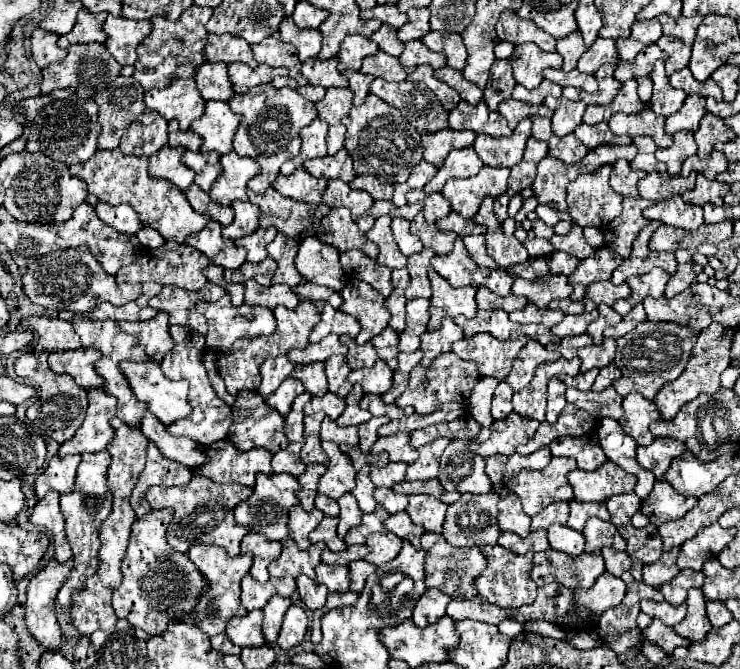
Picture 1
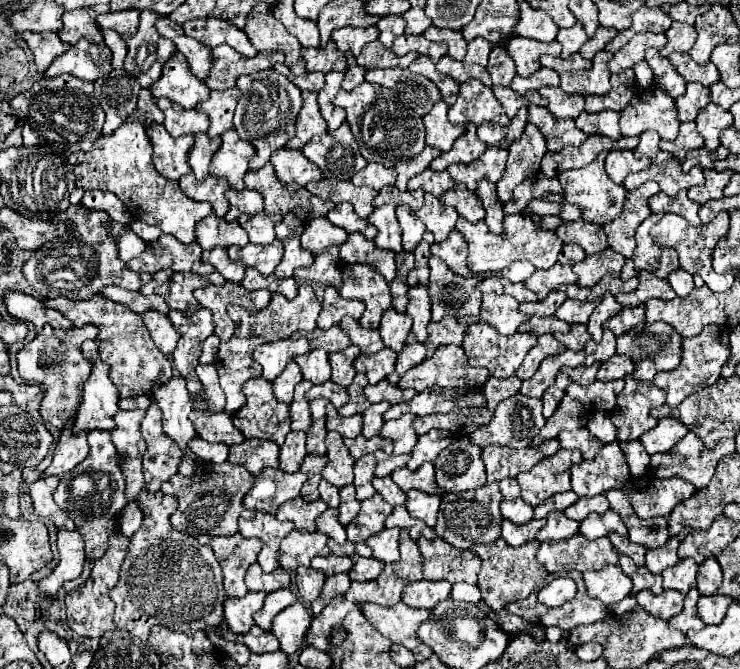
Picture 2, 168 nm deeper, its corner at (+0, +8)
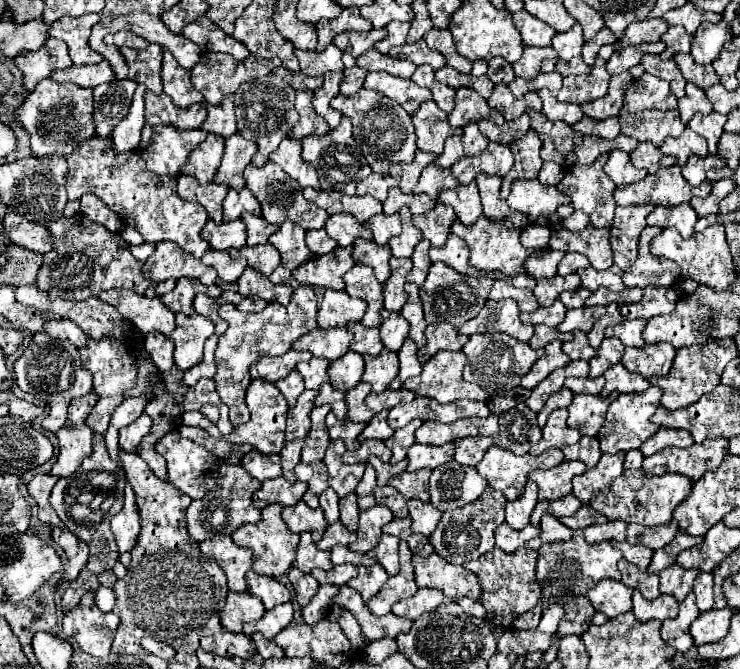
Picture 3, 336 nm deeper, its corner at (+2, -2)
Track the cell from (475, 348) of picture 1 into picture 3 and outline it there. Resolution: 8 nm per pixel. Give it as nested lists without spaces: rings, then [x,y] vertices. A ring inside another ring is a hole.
[[[474,334],[470,336],[468,344],[462,348],[468,362],[464,366],[464,380],[480,384],[486,388],[490,396],[498,396],[500,392],[508,392],[520,384],[520,378],[530,370],[530,366],[544,356],[544,350],[532,350],[528,344],[514,340],[506,334]]]

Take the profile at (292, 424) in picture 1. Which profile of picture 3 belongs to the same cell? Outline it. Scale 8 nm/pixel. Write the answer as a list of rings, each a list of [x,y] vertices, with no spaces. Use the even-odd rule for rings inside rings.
[[[304,390],[298,396],[296,406],[290,408],[288,426],[286,426],[286,442],[306,438],[306,434],[310,430],[310,410],[314,408],[314,404],[312,404],[314,398],[316,398],[314,390]]]

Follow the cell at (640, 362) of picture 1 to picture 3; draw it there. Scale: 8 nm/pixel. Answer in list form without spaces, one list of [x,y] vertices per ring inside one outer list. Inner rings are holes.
[[[668,342],[658,344],[646,344],[642,348],[626,348],[622,356],[622,364],[630,372],[642,374],[646,380],[654,376],[666,376],[672,368],[676,348]]]

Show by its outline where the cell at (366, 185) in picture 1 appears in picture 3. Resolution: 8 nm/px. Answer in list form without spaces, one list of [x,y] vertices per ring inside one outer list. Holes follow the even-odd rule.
[[[370,174],[366,180],[362,180],[362,184],[358,184],[356,194],[358,194],[358,196],[370,194],[370,196],[378,198],[380,202],[384,202],[388,190],[394,188],[394,186],[398,186],[398,180],[396,180],[396,178],[392,178],[392,176],[382,176],[382,174]]]

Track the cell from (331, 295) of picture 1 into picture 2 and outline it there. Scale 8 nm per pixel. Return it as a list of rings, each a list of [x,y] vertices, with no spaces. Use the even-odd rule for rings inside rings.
[[[332,246],[324,252],[320,252],[314,260],[312,266],[308,268],[300,268],[294,272],[294,278],[298,280],[304,280],[304,282],[310,282],[310,280],[316,280],[316,282],[324,282],[324,284],[330,284],[334,288],[340,288],[342,286],[342,266],[340,266],[340,248]]]

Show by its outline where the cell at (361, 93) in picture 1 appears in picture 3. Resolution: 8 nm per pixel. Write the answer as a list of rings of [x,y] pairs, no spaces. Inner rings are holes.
[[[344,52],[342,60],[344,60],[346,68],[344,68],[344,80],[340,84],[340,92],[344,96],[352,96],[364,86],[364,78],[366,78],[368,72],[358,68],[358,64],[356,64],[356,60],[354,60],[354,56],[350,52]]]

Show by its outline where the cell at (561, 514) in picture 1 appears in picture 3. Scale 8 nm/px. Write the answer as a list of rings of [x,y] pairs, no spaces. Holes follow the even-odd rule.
[[[570,494],[570,496],[566,496],[564,500],[554,500],[552,504],[542,504],[542,502],[538,502],[536,504],[536,508],[534,508],[534,512],[532,512],[532,524],[534,526],[540,526],[540,518],[544,516],[544,514],[552,514],[552,516],[556,516],[556,518],[562,518],[562,516],[572,516],[578,508],[580,508],[582,504]]]

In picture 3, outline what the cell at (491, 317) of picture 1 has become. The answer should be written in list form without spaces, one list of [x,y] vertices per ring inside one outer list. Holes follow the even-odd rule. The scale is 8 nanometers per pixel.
[[[488,300],[476,318],[468,320],[458,328],[460,334],[472,336],[478,332],[502,332],[516,340],[530,342],[534,328],[530,324],[522,324],[520,312],[514,300]]]

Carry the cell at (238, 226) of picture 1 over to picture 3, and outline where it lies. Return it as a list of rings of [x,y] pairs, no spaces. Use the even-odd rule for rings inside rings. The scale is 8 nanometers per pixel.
[[[246,188],[242,192],[228,190],[228,194],[224,198],[224,222],[238,220],[242,212],[250,212],[254,216],[260,216],[260,204],[258,204],[258,200]]]

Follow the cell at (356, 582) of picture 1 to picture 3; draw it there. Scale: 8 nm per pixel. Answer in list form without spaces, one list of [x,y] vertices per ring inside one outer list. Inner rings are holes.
[[[380,564],[358,566],[358,576],[352,578],[348,582],[348,586],[358,590],[362,594],[362,598],[368,600],[368,598],[372,598],[384,586],[386,580],[388,580],[388,574],[386,574],[386,570]]]

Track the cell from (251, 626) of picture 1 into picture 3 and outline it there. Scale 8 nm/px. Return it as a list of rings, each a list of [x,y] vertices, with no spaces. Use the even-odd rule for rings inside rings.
[[[230,592],[226,598],[226,606],[220,614],[220,622],[230,632],[242,632],[244,622],[258,620],[258,618],[262,618],[264,612],[266,612],[266,608],[264,608],[262,600],[258,600],[256,596],[250,596],[248,592],[242,592],[242,594]]]

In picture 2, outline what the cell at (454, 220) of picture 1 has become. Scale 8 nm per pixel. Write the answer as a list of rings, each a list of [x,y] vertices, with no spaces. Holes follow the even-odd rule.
[[[456,184],[456,186],[450,188],[450,190],[446,190],[446,192],[440,196],[440,200],[442,200],[444,204],[448,204],[448,206],[454,206],[456,212],[458,212],[460,216],[464,216],[464,218],[466,218],[468,222],[472,222],[472,224],[484,220],[484,216],[486,216],[486,214],[484,214],[484,208],[480,206],[478,194],[472,192],[472,190],[464,190],[464,186],[460,186],[460,184]]]

